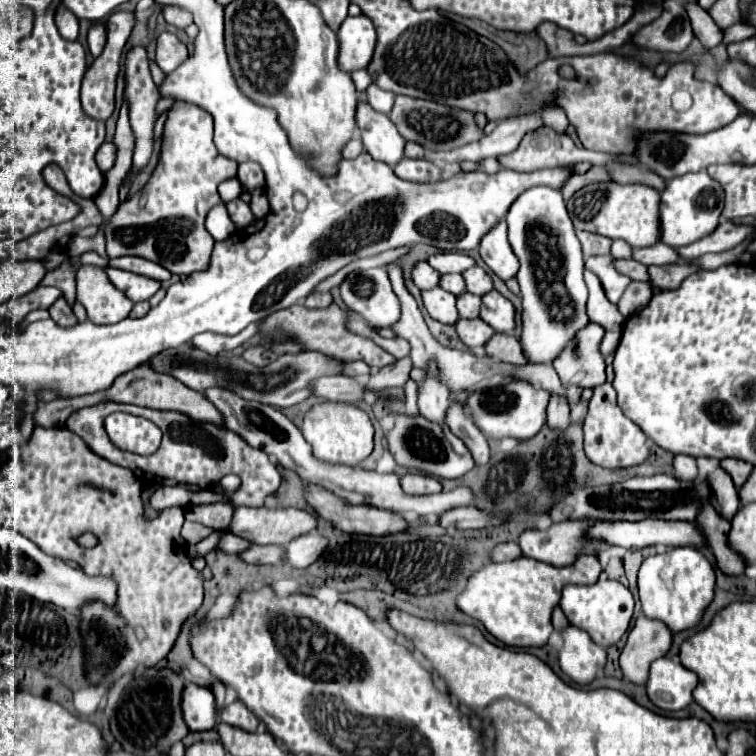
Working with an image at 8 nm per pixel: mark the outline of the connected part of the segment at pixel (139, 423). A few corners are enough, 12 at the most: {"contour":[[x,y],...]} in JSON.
{"contour":[[111,413],[105,429],[113,445],[153,455],[163,435],[153,421]]}

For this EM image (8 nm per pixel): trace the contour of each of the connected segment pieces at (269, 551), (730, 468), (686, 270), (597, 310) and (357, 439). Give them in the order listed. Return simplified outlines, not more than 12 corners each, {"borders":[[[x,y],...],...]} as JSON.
{"borders":[[[253,545],[239,553],[253,565],[283,561],[281,547]],[[723,459],[721,467],[737,489],[745,485],[753,465],[741,459]],[[651,265],[651,283],[677,289],[699,265]],[[585,271],[589,287],[587,315],[607,331],[621,331],[619,313],[593,271]],[[349,403],[313,405],[303,437],[313,457],[357,467],[373,425]]]}

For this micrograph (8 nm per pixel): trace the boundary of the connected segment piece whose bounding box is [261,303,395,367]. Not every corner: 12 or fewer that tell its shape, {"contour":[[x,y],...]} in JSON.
{"contour":[[289,309],[269,315],[261,333],[293,335],[307,349],[385,367],[395,361],[369,337],[349,331],[349,315]]}

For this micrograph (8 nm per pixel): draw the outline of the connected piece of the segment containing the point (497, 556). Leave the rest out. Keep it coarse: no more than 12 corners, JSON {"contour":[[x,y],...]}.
{"contour":[[499,543],[491,549],[491,561],[521,557],[517,543]]}

